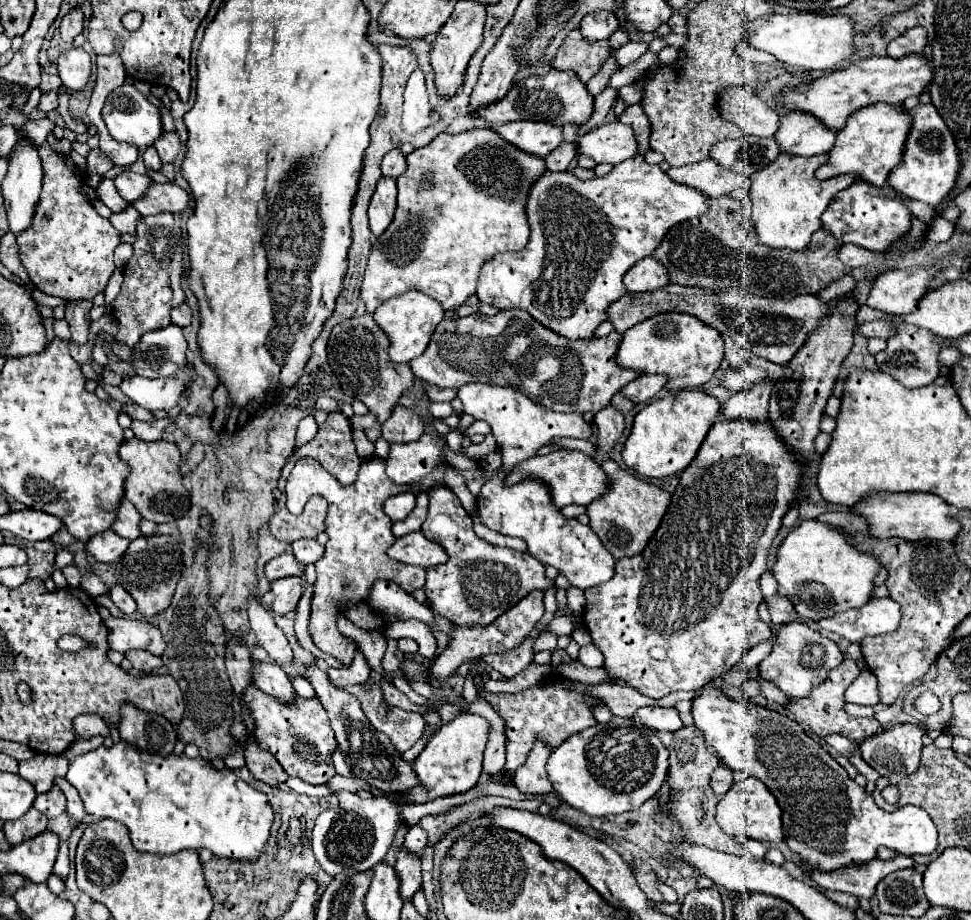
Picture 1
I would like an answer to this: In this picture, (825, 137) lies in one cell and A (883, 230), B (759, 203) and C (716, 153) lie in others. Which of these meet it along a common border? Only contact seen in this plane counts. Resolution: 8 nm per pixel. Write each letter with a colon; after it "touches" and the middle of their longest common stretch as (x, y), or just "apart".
A: apart
B: touches (801, 156)
C: touches (776, 144)

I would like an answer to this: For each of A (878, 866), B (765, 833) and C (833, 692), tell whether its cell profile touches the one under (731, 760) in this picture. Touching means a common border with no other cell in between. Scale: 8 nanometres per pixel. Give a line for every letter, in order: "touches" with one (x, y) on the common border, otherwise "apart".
A: touches (842, 867)
B: touches (774, 798)
C: touches (802, 726)

